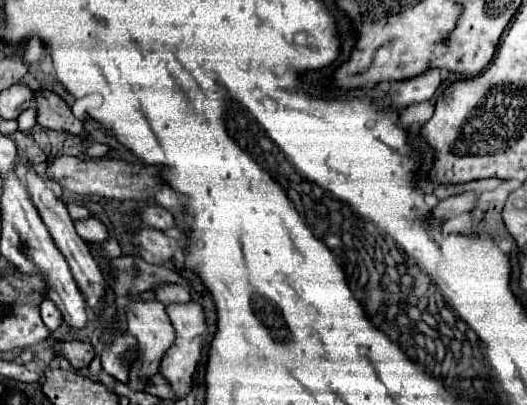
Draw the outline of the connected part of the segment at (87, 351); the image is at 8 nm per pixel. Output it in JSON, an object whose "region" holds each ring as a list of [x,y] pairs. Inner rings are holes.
{"region":[[[79,340],[65,342],[65,344],[59,344],[55,350],[61,352],[77,370],[89,366],[91,360],[95,358],[95,348],[89,342],[79,342]]]}

